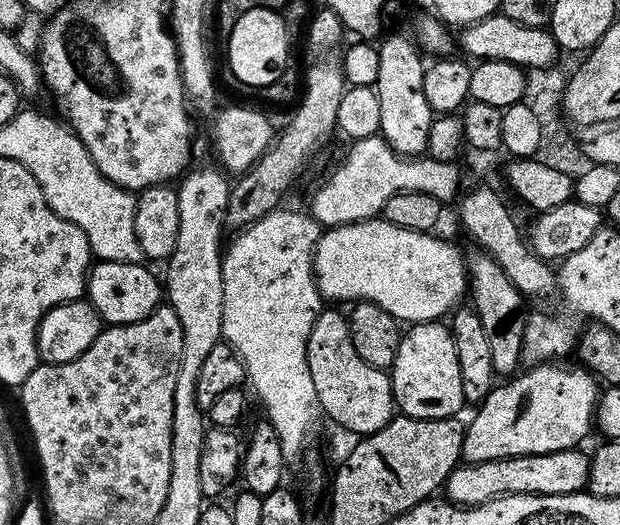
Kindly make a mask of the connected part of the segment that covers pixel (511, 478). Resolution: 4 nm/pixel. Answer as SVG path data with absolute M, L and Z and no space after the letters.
M584 450L556 451L542 455L516 455L495 461L458 465L447 477L444 498L458 507L478 507L500 495L576 495L586 490L589 460Z

